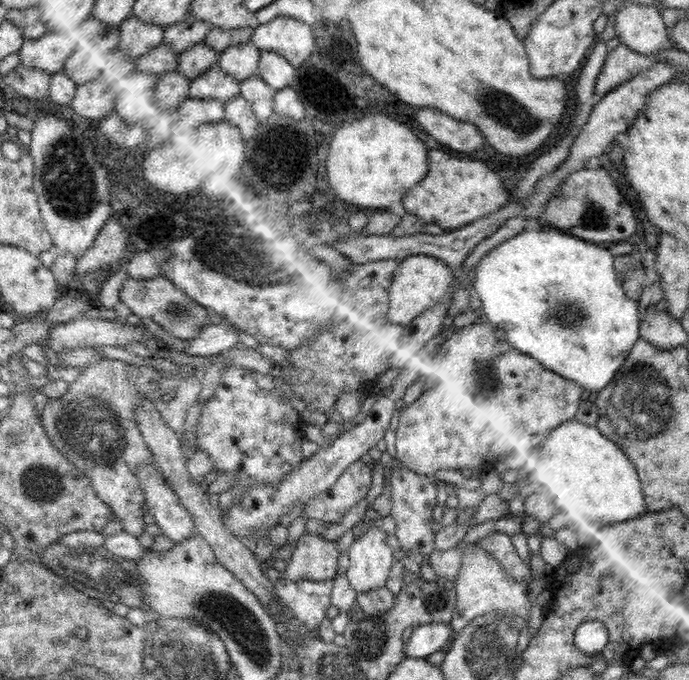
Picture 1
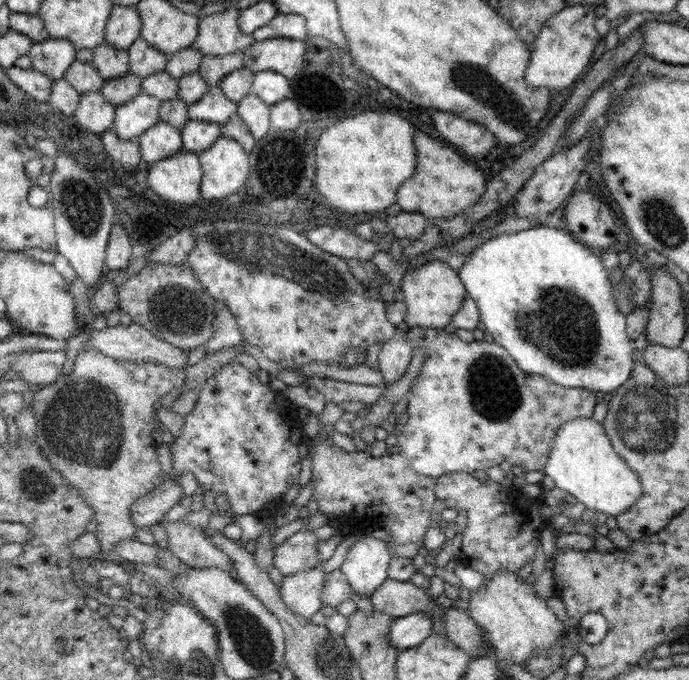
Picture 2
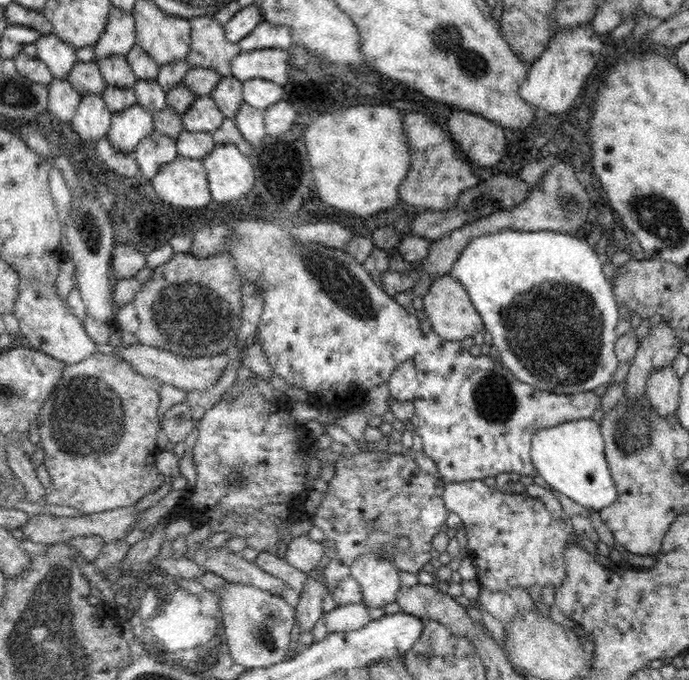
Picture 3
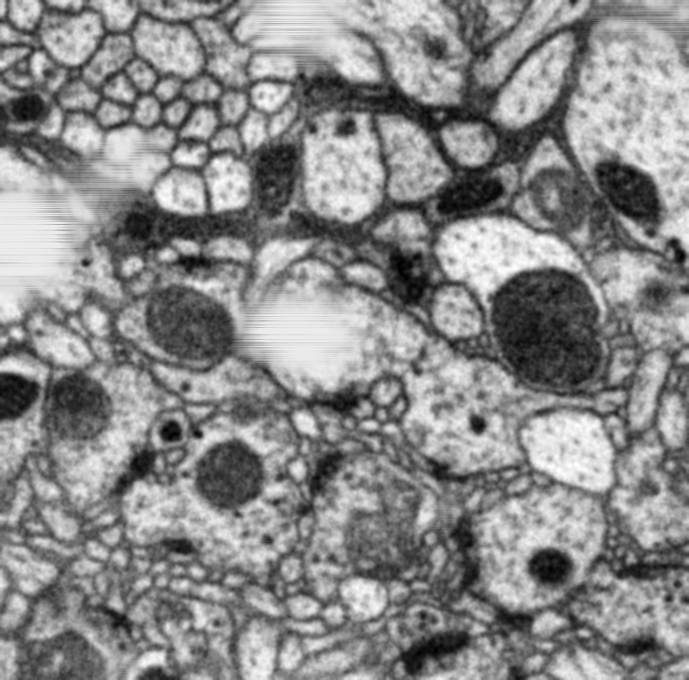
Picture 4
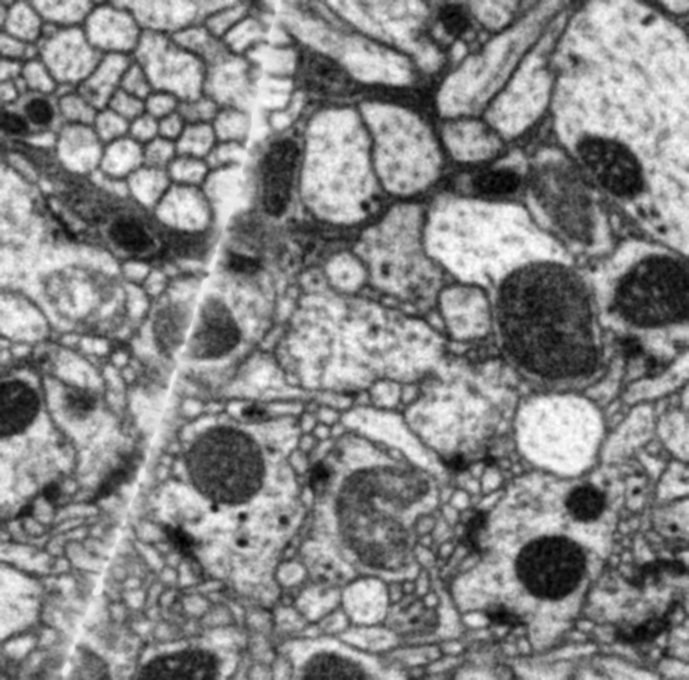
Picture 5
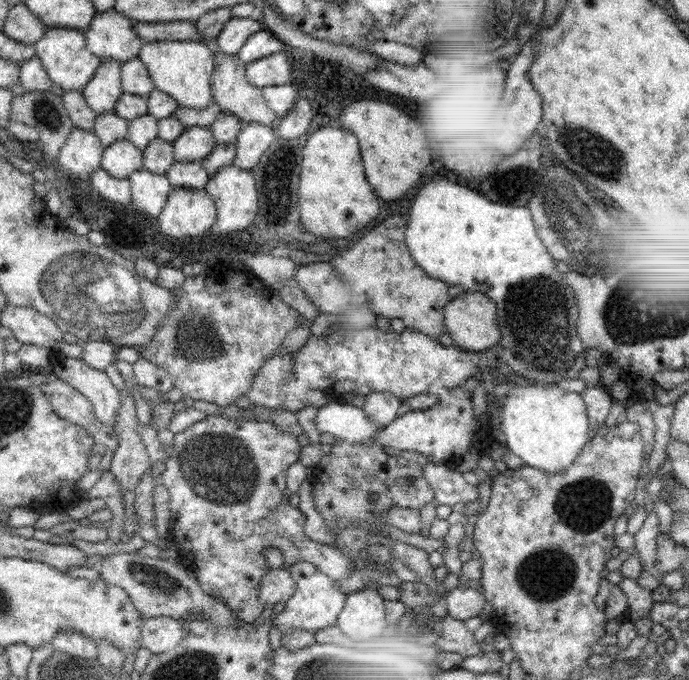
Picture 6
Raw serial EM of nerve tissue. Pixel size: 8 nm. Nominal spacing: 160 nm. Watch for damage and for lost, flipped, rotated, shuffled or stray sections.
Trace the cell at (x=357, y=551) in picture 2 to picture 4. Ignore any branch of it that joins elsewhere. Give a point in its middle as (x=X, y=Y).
(x=365, y=598)

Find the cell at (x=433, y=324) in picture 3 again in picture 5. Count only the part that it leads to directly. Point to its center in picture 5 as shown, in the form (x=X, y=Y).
(x=467, y=312)

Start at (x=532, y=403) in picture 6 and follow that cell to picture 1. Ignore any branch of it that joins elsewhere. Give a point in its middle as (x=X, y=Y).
(x=588, y=470)

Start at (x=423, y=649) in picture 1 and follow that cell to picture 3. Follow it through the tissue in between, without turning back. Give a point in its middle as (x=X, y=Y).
(x=392, y=636)

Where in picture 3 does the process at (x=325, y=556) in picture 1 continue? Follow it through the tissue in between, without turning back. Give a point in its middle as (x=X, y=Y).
(x=303, y=555)

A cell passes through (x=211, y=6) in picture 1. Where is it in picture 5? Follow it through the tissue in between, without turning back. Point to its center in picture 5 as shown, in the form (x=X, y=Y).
(x=227, y=81)

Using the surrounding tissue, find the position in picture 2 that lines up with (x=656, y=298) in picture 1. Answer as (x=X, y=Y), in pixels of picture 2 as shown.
(x=649, y=309)

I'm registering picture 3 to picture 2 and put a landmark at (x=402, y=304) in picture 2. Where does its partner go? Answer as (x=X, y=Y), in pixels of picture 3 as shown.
(x=411, y=310)

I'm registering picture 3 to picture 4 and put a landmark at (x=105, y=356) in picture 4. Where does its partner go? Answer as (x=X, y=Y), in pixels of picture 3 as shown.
(x=112, y=359)

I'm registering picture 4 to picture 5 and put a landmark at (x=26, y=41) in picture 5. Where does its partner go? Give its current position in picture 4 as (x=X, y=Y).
(x=28, y=35)

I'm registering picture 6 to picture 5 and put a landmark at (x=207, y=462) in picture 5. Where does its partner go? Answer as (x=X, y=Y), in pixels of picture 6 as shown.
(x=205, y=468)

